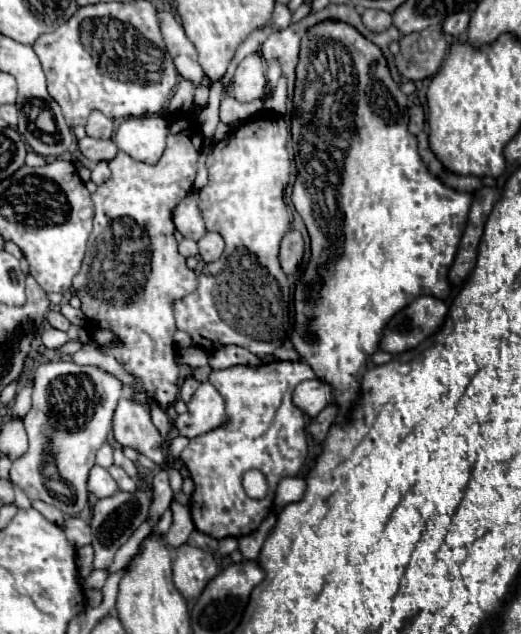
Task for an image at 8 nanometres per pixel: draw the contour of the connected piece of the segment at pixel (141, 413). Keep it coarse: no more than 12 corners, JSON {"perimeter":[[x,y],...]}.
{"perimeter":[[121,398],[113,414],[113,436],[121,446],[139,450],[163,464],[173,490],[183,478],[167,466],[163,436],[149,410]]}

